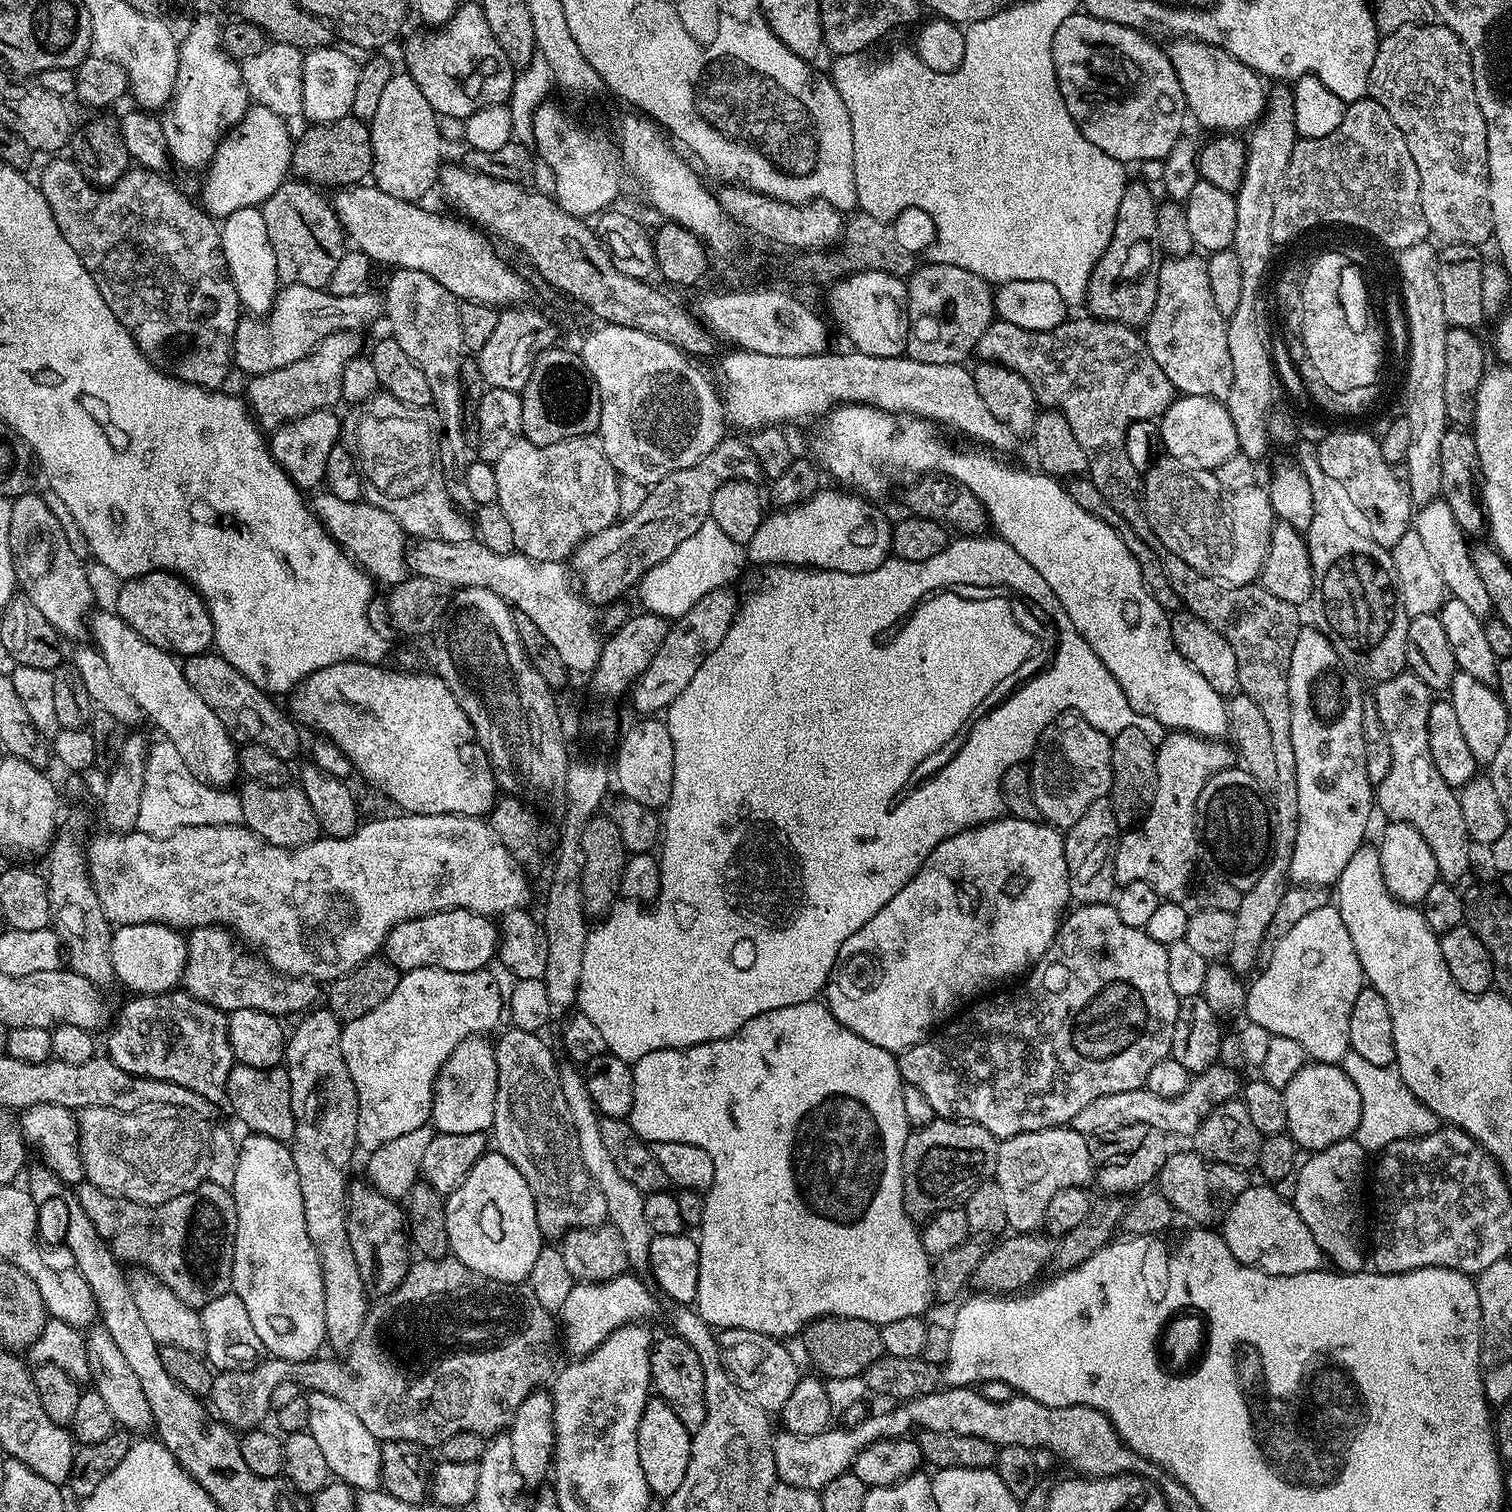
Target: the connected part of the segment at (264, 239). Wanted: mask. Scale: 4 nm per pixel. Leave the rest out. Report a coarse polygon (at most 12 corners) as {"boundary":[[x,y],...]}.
{"boundary":[[260,208],[219,225],[228,276],[253,317],[281,287]]}

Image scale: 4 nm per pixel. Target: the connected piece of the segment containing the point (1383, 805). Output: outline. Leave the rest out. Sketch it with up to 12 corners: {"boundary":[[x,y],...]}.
{"boundary":[[1375,685],[1390,774],[1374,804],[1426,838],[1457,882],[1473,845],[1457,789],[1430,758],[1433,689]]}

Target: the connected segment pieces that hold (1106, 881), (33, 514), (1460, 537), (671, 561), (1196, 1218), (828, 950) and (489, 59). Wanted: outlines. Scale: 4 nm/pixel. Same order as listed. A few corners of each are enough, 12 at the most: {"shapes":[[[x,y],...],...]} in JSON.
{"shapes":[[[1107,799],[1063,833],[1068,894],[1107,904],[1122,826]],[[43,495],[12,500],[17,585],[64,638],[93,611],[85,561]],[[1443,498],[1415,513],[1447,595],[1491,617],[1469,537]],[[711,518],[639,587],[647,611],[680,617],[730,584],[743,547]],[[1173,1151],[1158,1190],[1181,1217],[1216,1226],[1249,1173]],[[999,538],[768,566],[666,710],[605,1049],[817,999],[1063,710]],[[479,3],[409,38],[437,117],[507,105],[516,72]]]}

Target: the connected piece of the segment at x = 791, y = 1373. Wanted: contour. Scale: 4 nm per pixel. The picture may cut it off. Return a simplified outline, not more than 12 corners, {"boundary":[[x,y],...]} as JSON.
{"boundary":[[726,1328],[720,1353],[758,1407],[780,1414],[802,1377],[787,1343]]}

